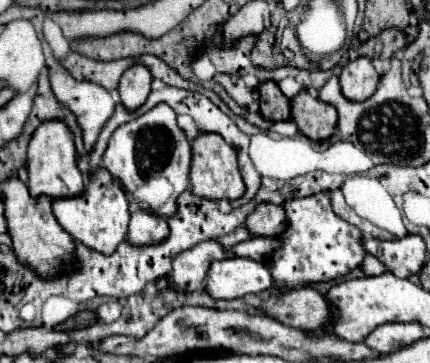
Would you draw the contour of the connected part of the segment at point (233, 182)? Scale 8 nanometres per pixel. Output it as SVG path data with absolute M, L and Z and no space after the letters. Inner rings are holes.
M199 132L199 136L191 140L191 148L193 148L193 160L191 160L189 180L193 194L209 200L221 200L221 198L235 200L243 196L245 184L237 168L237 152L229 144L225 144L225 140L219 134Z

